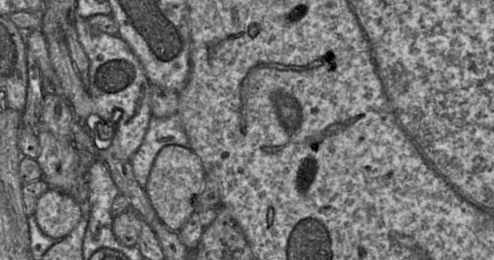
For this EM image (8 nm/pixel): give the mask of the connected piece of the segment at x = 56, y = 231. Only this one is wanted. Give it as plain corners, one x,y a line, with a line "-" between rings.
49,189
39,197
32,217
28,218
33,218
35,220
43,234
55,240
61,240
76,227
82,217
83,207
75,199
61,191

